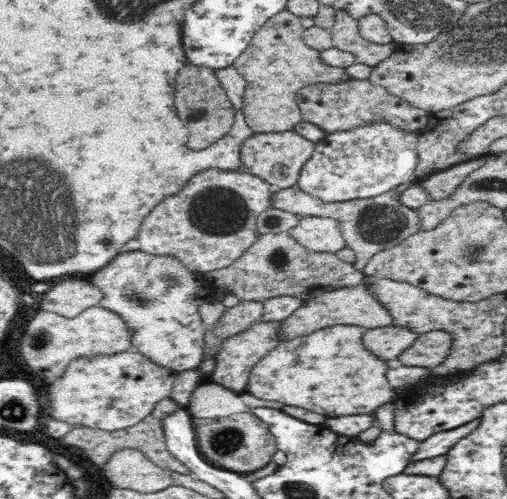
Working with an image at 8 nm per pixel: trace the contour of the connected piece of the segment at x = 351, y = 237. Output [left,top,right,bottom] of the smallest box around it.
[273,168,441,271]

